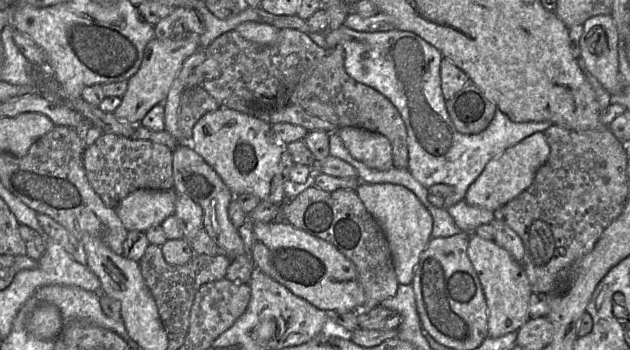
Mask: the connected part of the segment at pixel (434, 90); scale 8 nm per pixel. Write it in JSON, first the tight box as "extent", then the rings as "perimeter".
{"extent":[325,25,552,209],"perimeter":[[[342,25],[336,30],[328,30],[325,40],[327,52],[337,45],[343,47],[346,73],[355,81],[384,95],[397,108],[407,132],[408,169],[393,166],[388,170],[373,169],[356,160],[339,135],[336,132],[329,133],[330,155],[353,166],[360,182],[401,185],[413,192],[418,199],[416,190],[411,188],[410,175],[426,188],[436,184],[449,185],[453,187],[453,192],[444,198],[443,208],[447,209],[464,200],[467,189],[490,160],[532,134],[543,133],[552,125],[548,121],[515,123],[496,109],[485,130],[473,135],[462,134],[455,129],[442,95],[440,66],[444,57],[421,37],[398,29],[387,32],[360,32]]]}

